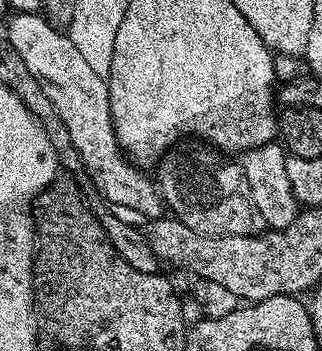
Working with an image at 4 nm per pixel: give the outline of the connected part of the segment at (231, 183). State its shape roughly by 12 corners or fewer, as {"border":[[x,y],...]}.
{"border":[[197,138],[168,149],[156,183],[200,234],[267,231],[242,165]]}

